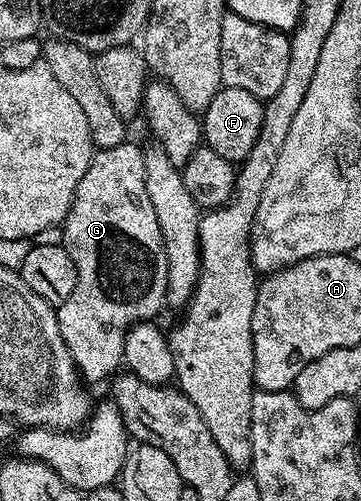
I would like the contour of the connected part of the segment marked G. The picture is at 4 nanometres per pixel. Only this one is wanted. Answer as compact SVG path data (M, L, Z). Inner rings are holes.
M125 140L125 142L118 144L114 148L96 150L93 153L90 164L86 168L86 176L82 176L82 180L78 180L78 188L74 192L72 207L68 217L62 223L63 230L64 239L62 239L62 245L68 251L70 260L74 260L76 283L74 284L74 292L70 292L70 300L66 300L61 306L55 307L58 328L62 332L62 340L66 340L66 348L70 348L70 356L74 360L76 372L81 379L88 384L100 382L103 378L108 380L121 369L124 361L124 338L127 336L129 328L138 322L147 322L155 319L157 317L155 314L160 309L165 309L166 306L164 300L166 296L166 248L162 240L162 228L158 224L158 216L154 214L154 204L150 204L150 196L146 196L144 152L139 145L136 147L132 140Z

